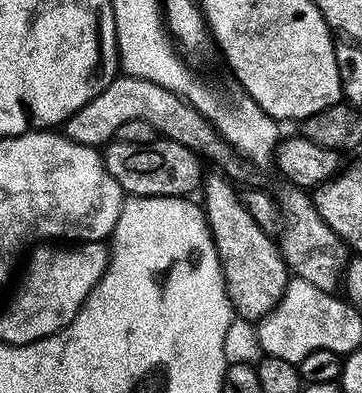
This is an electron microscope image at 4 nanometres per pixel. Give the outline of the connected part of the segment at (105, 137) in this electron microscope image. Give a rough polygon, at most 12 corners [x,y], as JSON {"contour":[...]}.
{"contour":[[114,77],[63,123],[110,144],[146,121],[233,175],[239,158],[199,111],[145,78]]}

